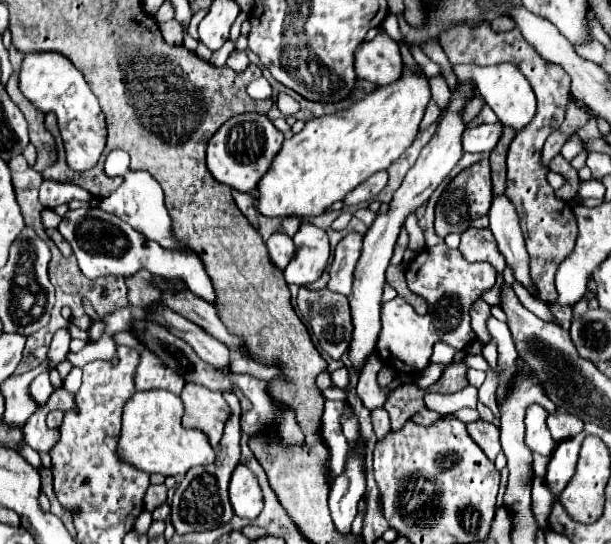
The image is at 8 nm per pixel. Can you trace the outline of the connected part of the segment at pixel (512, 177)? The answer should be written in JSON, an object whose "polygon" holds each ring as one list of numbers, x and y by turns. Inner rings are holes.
{"polygon":[[465,23,455,25,447,33,439,37,443,51,447,53,449,61,455,63,475,63,475,65,499,65,499,63,513,63,531,83,533,93,537,95,537,115,525,127,525,131,517,133,507,155,507,197,517,207,521,217,521,229,525,235,527,251,531,257,531,275,537,285,539,299,545,303,553,303,557,297,555,291,555,271,559,263,573,251,577,239,577,223,573,209,567,201,555,197,551,185,547,183,547,167,541,165,541,149,545,139,563,123,565,109,569,103,569,85,567,73,563,67,547,63,521,35,519,29,511,29,507,33,495,33,489,23,479,27,469,27]]}

